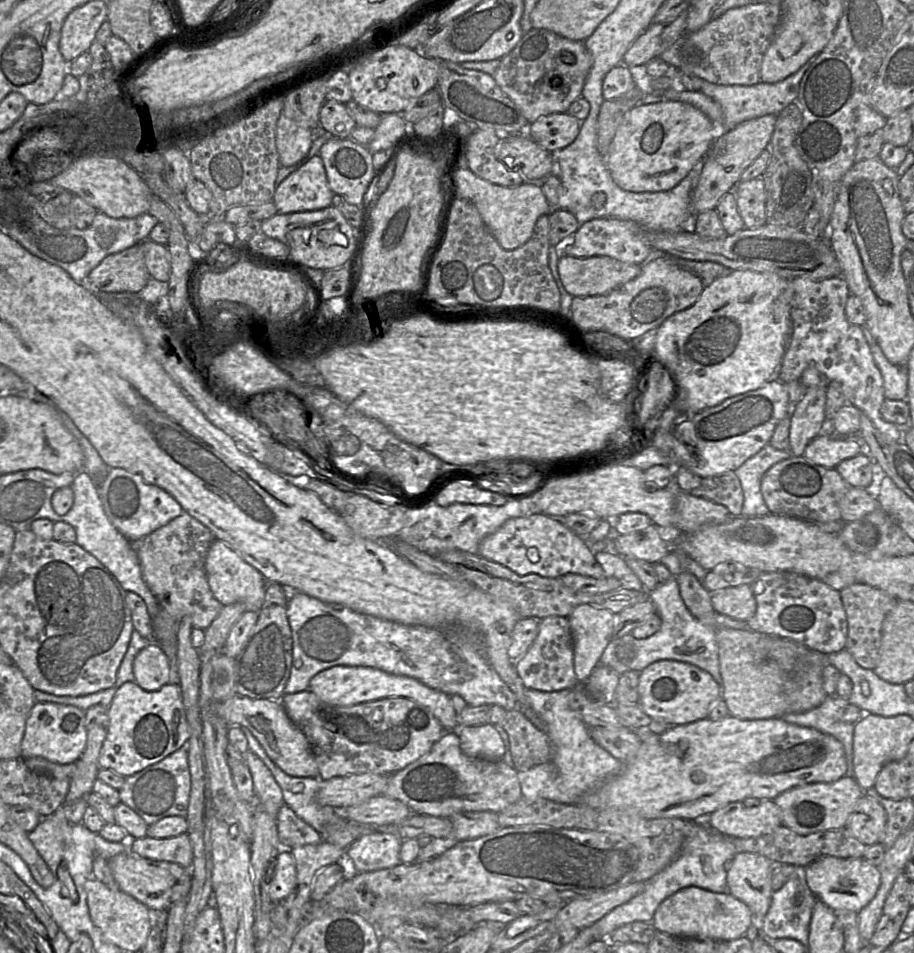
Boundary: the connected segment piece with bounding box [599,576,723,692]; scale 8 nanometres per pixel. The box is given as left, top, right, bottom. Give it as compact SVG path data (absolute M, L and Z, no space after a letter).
M672 576L667 582L657 585L649 592L649 599L653 602L656 614L661 618L662 625L658 632L645 639L636 639L632 634L620 638L613 638L604 650L599 664L610 667L620 675L627 671L639 671L660 660L675 660L695 665L710 673L723 691L723 681L719 667L719 648L716 640L716 629L711 625L704 624L696 619L686 607L680 595L677 577Z

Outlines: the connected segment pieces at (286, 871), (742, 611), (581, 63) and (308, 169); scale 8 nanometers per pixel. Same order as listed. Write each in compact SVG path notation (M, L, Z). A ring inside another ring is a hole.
M289 849L280 850L272 859L275 861L275 873L268 882L267 891L274 903L289 896L296 883L296 863Z
M748 584L728 587L711 593L711 604L716 613L745 622L756 612L756 600Z
M532 28L500 59L493 78L532 124L547 115L567 113L571 104L582 97L592 65L592 55L583 42L569 40L546 29Z
M316 155L276 187L272 201L277 213L287 214L324 209L331 206L333 196L323 160Z

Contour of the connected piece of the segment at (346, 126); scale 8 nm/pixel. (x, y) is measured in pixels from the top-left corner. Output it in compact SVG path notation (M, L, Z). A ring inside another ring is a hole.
M327 100L319 112L320 126L337 139L350 138L356 123L345 104L335 100Z

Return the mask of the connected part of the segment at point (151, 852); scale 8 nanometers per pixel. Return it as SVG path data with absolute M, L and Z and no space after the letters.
M188 834L170 838L143 837L132 841L130 851L140 857L176 863L190 869L193 862L193 850Z

